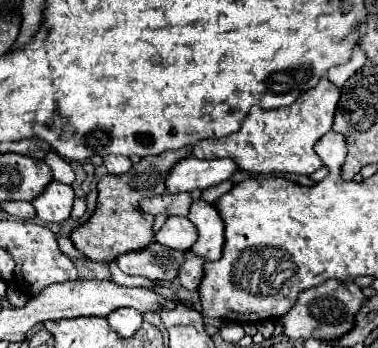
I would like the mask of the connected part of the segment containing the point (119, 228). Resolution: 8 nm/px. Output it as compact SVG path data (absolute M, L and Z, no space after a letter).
M175 150L175 152L163 152L157 156L147 156L139 164L133 164L131 170L123 176L107 174L99 180L99 198L97 198L97 210L93 216L71 230L71 242L75 248L85 254L91 262L115 262L119 254L133 252L139 248L145 248L145 244L153 242L153 216L139 210L139 200L157 196L165 192L165 178L171 170L171 166L187 156L187 150Z

